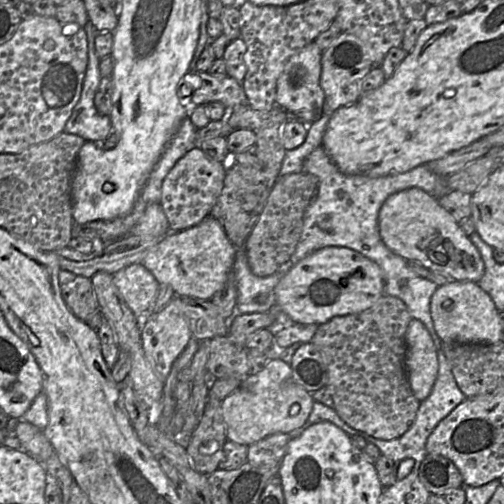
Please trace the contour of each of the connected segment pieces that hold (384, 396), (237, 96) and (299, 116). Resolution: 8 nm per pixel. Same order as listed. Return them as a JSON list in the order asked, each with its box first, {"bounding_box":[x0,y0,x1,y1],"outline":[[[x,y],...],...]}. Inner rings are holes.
[{"bounding_box":[311,294,421,440],"outline":[[[384,294],[368,309],[336,316],[319,325],[311,340],[322,353],[327,369],[327,384],[338,416],[350,427],[381,440],[402,436],[413,424],[421,402],[410,387],[406,369],[405,334],[413,319],[406,304],[399,298]]]},{"bounding_box":[178,69,247,110],"outline":[[[191,69],[183,76],[182,82],[191,89],[191,94],[188,99],[184,99],[181,97],[178,89],[180,100],[184,103],[190,104],[193,108],[198,105],[206,105],[212,101],[221,102],[226,108],[228,108],[228,110],[247,104],[242,83],[229,76],[214,77],[209,72],[200,72],[195,69]]]},{"bounding_box":[276,42,325,124],"outline":[[[311,42],[290,57],[277,81],[276,105],[287,111],[292,118],[305,124],[316,122],[324,113],[325,93],[321,87],[321,57],[322,51],[315,42]]]}]

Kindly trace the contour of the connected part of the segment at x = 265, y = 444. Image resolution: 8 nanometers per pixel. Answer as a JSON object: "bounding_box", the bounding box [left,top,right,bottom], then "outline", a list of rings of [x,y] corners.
{"bounding_box":[247,428,306,466],"outline":[[[306,428],[294,430],[290,434],[275,433],[248,446],[247,462],[253,466],[279,466],[289,443],[300,436]]]}

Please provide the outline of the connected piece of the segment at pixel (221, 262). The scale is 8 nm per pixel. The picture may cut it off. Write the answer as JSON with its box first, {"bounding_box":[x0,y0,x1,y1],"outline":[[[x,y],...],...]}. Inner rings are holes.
{"bounding_box":[141,216,236,300],"outline":[[[208,216],[194,227],[179,232],[169,232],[148,251],[141,263],[160,285],[170,285],[176,296],[210,300],[229,279],[236,250],[221,223],[214,217]]]}

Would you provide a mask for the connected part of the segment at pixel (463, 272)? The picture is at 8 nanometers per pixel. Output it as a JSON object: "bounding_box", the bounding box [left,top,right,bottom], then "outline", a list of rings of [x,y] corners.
{"bounding_box":[378,188,484,283],"outline":[[[419,188],[401,190],[389,196],[378,214],[379,233],[384,244],[395,254],[406,260],[415,260],[425,268],[441,273],[450,280],[477,283],[484,275],[483,259],[453,217],[439,204],[437,199]]]}

